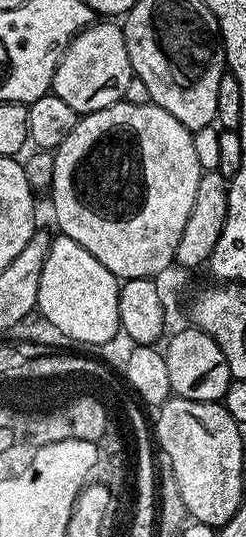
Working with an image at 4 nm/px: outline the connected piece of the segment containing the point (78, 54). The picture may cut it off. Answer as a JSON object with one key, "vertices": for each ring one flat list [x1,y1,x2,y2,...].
{"vertices":[[99,19,68,43,67,50,57,63,51,92,65,99,65,103,69,103,73,111,86,115,123,100,125,87,129,87,129,79,132,76,131,60,125,47,122,24,111,19]]}

